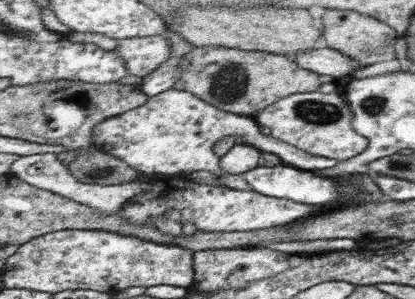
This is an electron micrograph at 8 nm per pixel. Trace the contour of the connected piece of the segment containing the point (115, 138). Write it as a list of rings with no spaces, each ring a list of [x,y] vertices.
[[[175,87],[148,98],[143,107],[102,122],[94,133],[95,143],[107,147],[107,152],[122,158],[143,173],[157,176],[193,173],[196,170],[208,170],[218,177],[227,174],[222,168],[215,146],[223,138],[230,137],[237,137],[239,142],[254,146],[260,151],[276,154],[285,165],[305,171],[335,168],[339,161],[309,154],[271,135],[262,134],[259,124],[252,116],[224,112],[194,93],[179,88],[175,90]]]

